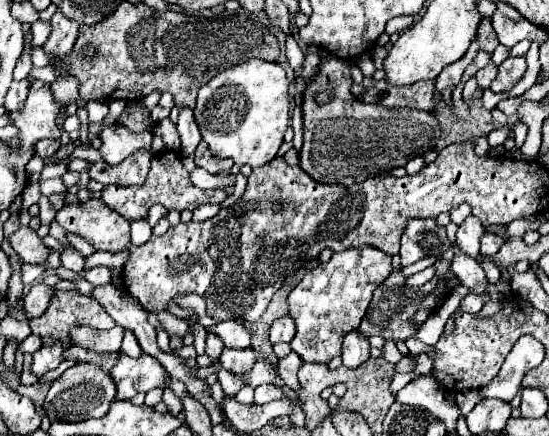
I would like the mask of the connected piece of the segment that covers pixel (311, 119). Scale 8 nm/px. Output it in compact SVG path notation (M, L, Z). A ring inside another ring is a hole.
M335 55L321 57L321 65L311 81L307 81L303 91L303 125L305 143L301 151L301 167L319 183L361 183L367 177L377 177L389 173L395 167L431 151L441 137L437 119L419 109L397 107L385 109L379 105L361 103L351 93L351 67L347 61ZM333 83L333 101L327 105L317 105L313 95Z

